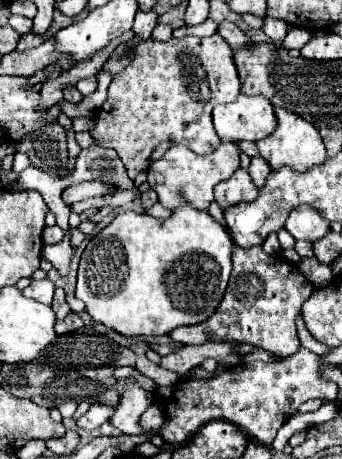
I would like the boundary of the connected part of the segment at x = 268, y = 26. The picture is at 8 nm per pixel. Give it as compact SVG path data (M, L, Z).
M265 17L265 25L263 25L263 31L267 37L271 37L275 43L283 41L287 31L289 31L289 25L281 19L271 19L271 17Z

